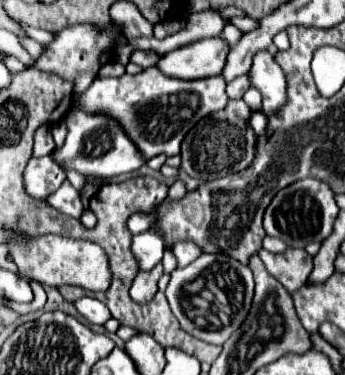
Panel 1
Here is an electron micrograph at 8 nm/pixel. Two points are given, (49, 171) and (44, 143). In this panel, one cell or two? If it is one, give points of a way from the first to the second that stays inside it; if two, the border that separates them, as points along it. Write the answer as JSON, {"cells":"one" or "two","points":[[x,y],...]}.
{"cells":"two","points":[[32,157],[41,158],[51,156]]}

